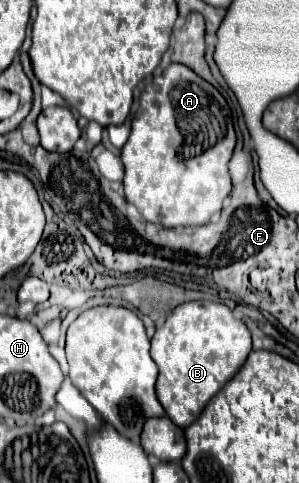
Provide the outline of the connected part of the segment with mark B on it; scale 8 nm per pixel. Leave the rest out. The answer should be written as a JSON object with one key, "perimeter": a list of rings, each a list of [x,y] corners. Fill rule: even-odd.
{"perimeter":[[[184,302],[178,306],[164,326],[160,326],[152,338],[152,360],[160,368],[160,376],[156,382],[156,394],[160,404],[164,406],[168,418],[180,428],[190,426],[208,404],[208,400],[242,368],[248,354],[252,350],[252,340],[246,324],[236,320],[232,310],[220,302]]]}

